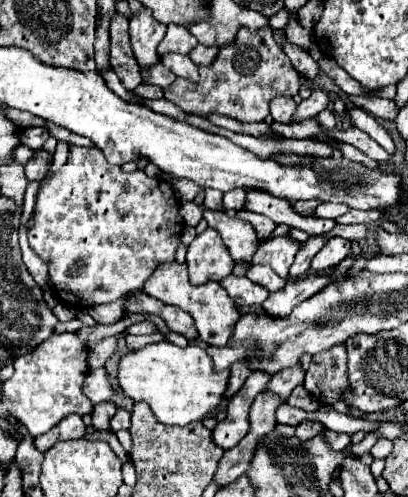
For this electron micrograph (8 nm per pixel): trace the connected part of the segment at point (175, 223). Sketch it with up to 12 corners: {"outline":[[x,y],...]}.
{"outline":[[72,146],[28,242],[58,298],[114,302],[174,262],[166,180]]}

